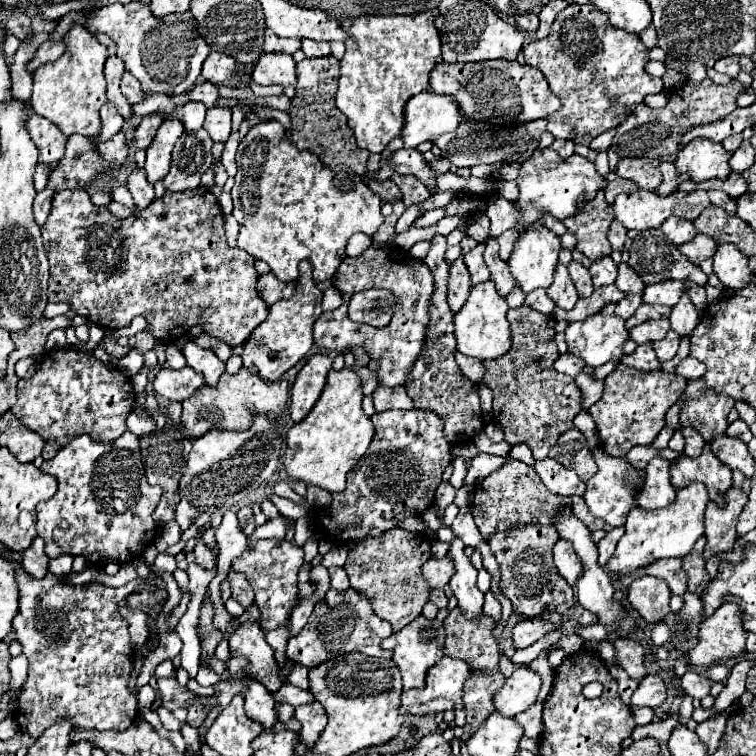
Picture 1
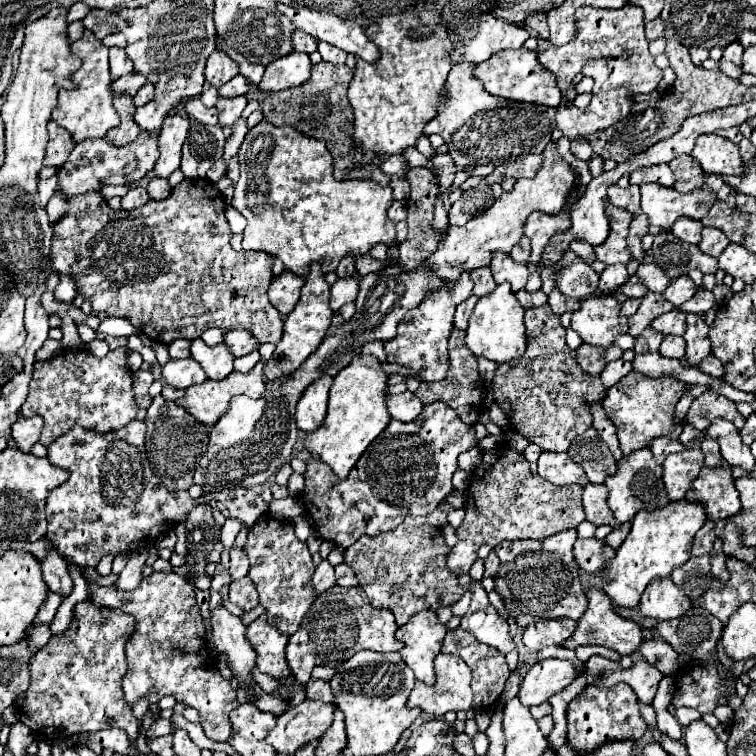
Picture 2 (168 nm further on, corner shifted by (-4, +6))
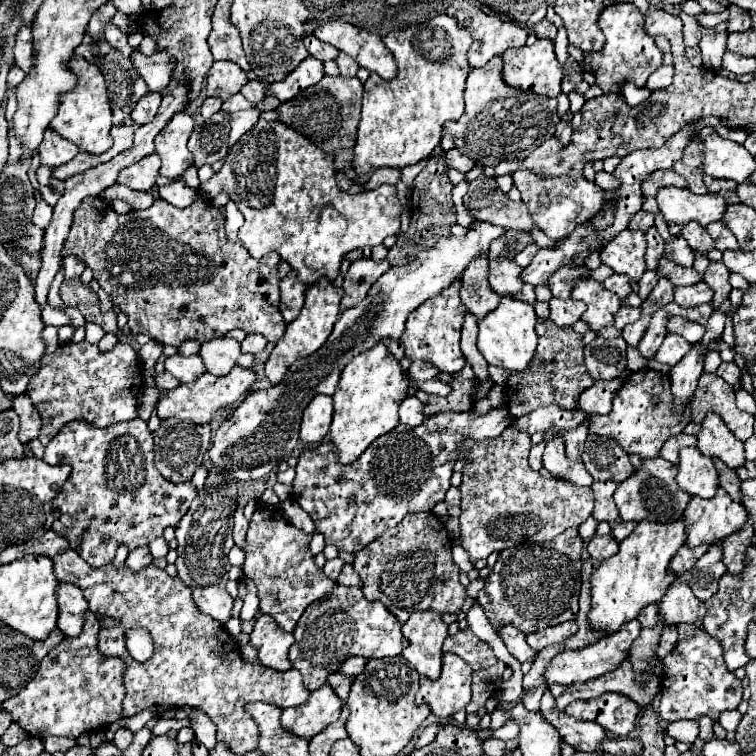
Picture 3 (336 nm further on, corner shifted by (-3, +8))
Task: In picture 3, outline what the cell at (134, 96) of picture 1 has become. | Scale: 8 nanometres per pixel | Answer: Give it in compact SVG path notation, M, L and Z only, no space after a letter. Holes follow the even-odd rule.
M150 92L148 96L144 96L138 104L136 104L136 108L132 110L132 120L136 122L136 124L148 124L154 116L156 116L156 112L158 112L158 106L160 106L160 94L158 92Z

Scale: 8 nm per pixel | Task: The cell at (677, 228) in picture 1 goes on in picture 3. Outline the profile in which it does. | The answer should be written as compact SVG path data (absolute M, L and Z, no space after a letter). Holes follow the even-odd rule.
M698 222L686 224L684 230L682 230L682 236L688 240L688 244L690 244L690 248L692 248L694 252L706 254L706 252L710 252L710 250L714 248L714 240L708 236L706 228L700 226Z

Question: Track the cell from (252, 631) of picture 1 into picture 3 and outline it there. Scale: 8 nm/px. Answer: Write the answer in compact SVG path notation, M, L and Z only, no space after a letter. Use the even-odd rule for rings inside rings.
M260 614L254 624L254 632L250 634L250 644L258 650L258 660L272 670L290 670L288 648L294 644L294 636L284 632L274 618L268 614Z

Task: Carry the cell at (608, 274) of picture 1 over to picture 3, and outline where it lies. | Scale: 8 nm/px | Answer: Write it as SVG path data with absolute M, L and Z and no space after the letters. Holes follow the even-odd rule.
M612 274L612 276L610 276L608 280L604 280L602 284L604 284L604 288L606 288L606 290L614 292L614 294L620 298L620 302L622 302L622 304L624 304L624 300L628 298L628 294L632 292L630 278L626 278L626 276L622 276L622 274Z

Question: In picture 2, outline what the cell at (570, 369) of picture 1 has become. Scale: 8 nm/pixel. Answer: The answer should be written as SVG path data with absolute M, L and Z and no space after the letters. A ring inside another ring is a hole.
M581 344L577 348L577 356L575 362L583 368L583 372L589 374L599 374L607 362L613 362L617 358L621 358L623 350L619 346L611 346L611 348L595 348L589 344Z

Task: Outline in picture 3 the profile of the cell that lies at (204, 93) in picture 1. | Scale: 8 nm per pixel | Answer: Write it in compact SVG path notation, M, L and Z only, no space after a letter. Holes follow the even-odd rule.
M248 82L246 88L240 90L240 92L242 92L250 102L258 104L258 102L262 102L264 96L266 96L266 84L262 84L262 82Z

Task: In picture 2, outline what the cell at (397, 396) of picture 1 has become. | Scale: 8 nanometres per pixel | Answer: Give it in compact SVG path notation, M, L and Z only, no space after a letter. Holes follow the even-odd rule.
M401 392L401 394L391 394L387 396L387 410L395 420L401 422L411 422L419 416L423 404L413 392Z

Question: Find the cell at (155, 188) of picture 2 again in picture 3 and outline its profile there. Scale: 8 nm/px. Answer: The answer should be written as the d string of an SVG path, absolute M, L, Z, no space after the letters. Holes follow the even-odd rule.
M174 182L174 184L162 186L162 188L158 188L158 192L160 192L162 200L166 200L172 206L178 206L178 208L190 206L196 198L196 190L188 188L184 182Z

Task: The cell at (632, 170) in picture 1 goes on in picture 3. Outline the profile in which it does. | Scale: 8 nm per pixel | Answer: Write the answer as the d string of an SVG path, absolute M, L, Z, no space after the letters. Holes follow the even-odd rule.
M658 170L654 174L650 174L650 178L642 184L644 188L644 194L646 196L656 196L660 188L664 186L686 186L686 178L682 178L680 174L676 174L674 170Z

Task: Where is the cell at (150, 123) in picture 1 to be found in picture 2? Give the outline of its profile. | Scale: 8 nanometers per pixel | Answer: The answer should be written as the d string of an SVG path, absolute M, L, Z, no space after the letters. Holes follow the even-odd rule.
M139 132L139 136L127 144L127 146L113 146L109 140L99 138L99 140L83 140L75 144L67 164L59 168L57 178L59 178L59 192L63 198L75 196L75 194L85 194L91 190L101 190L105 184L131 184L135 180L141 180L155 164L159 150L157 150L157 132Z

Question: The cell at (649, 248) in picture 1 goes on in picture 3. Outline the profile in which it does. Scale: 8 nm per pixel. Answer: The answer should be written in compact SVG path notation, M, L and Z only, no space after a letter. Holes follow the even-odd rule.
M710 262L708 270L706 270L706 274L704 274L704 282L706 282L706 284L714 290L714 294L718 296L718 304L714 304L714 306L718 306L718 308L728 300L730 290L732 290L728 278L730 278L730 270L726 270L726 266L724 266L722 262Z

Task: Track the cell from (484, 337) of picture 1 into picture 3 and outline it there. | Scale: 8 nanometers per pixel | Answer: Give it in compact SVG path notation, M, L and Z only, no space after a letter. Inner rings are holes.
M504 296L500 306L496 310L492 310L480 324L480 334L478 334L478 350L482 352L482 356L486 358L488 364L492 366L500 366L506 370L526 370L526 366L530 366L534 354L536 354L536 344L538 344L538 336L536 336L536 312L532 304L526 304L522 300L514 300L512 296Z

